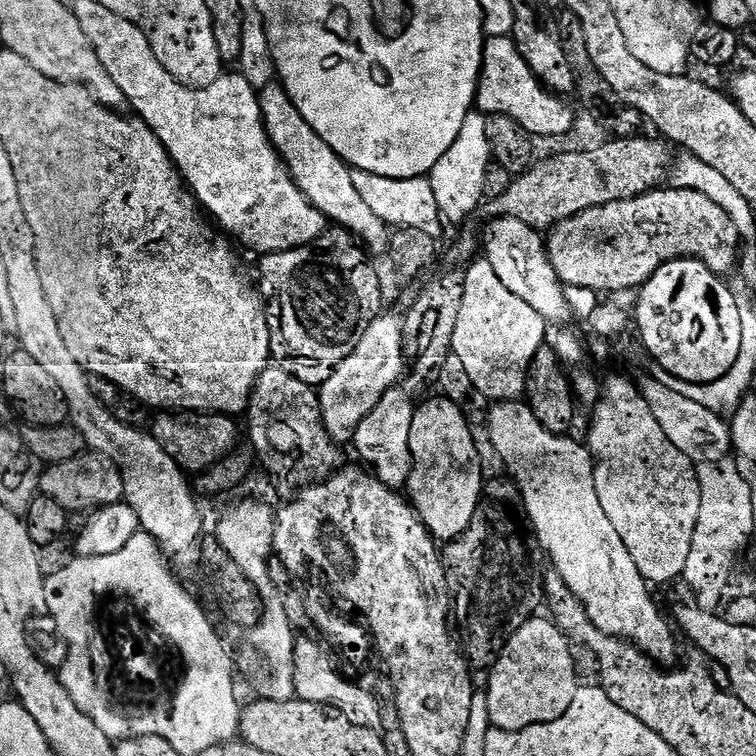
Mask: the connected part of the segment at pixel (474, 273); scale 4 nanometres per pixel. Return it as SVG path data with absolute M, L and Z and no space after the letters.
M476 258L467 265L464 272L466 291L462 293L462 310L458 313L458 326L454 326L454 342L452 352L466 365L466 371L474 381L474 386L486 394L489 402L516 402L524 396L526 378L530 370L530 362L540 348L545 347L544 328L546 321L530 302L522 302L518 294L513 294L498 278L494 266L483 258Z

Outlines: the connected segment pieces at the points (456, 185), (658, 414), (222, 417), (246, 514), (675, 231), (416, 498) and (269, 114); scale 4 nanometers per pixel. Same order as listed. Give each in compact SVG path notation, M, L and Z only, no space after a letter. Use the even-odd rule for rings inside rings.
M479 110L469 112L454 146L438 158L430 173L434 198L438 198L441 217L445 221L464 220L485 199L486 170L493 163L490 142L486 142L486 115Z
M655 378L641 383L639 389L654 418L658 418L658 426L666 430L666 438L670 438L670 442L674 442L674 446L678 446L678 450L682 450L682 454L689 456L693 462L712 464L715 460L725 459L733 451L732 430L729 421L721 413L706 410L702 402L685 398L678 394L678 390L670 390L670 387Z
M164 410L159 413L160 416L151 421L150 435L156 439L158 446L170 454L170 458L176 460L177 466L183 468L185 473L203 474L212 468L218 461L223 460L229 452L237 447L236 444L236 424L231 415L222 412L189 412L187 410Z
M244 500L236 504L224 516L220 524L218 539L220 545L242 566L246 578L254 582L261 600L264 602L264 612L257 624L250 629L252 648L260 655L264 663L264 672L268 681L264 686L265 699L278 702L290 702L297 699L294 690L294 646L298 639L297 629L293 628L290 618L286 618L286 606L282 606L282 598L270 578L268 561L274 556L274 530L276 529L276 512L268 504L260 500Z
M661 186L655 192L647 192L645 196L635 196L629 200L619 200L618 202L610 202L606 206L594 206L590 210L586 210L581 216L571 216L556 225L547 233L546 243L548 245L548 257L550 258L554 270L558 274L560 280L565 286L570 287L588 287L599 294L613 294L615 292L626 291L628 288L637 290L643 288L644 283L656 273L663 264L669 264L672 260L700 260L711 272L715 272L717 276L727 277L727 272L736 272L738 261L742 255L742 237L738 226L730 218L730 214L726 212L718 204L714 202L714 198L710 198L706 194L702 194L698 190L688 190L686 188L673 188L671 186Z
M447 398L439 399L428 400L416 408L414 422L410 426L412 477L408 480L406 492L417 516L423 520L433 537L437 541L447 542L458 538L458 534L462 534L462 530L470 526L470 518L474 518L474 510L484 490L486 475L480 469L480 452L476 449L475 438L472 437L473 425L464 417L462 410L458 410L456 403Z
M273 82L259 89L260 109L266 126L270 142L275 146L276 152L284 159L293 180L304 189L308 199L324 213L333 225L347 228L362 241L363 247L369 253L387 253L390 239L390 228L366 206L362 194L358 194L352 177L353 169L345 164L341 156L325 142L302 118L298 106L288 96L284 85Z

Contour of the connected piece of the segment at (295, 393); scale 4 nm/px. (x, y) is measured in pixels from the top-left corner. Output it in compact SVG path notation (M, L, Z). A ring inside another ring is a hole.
M269 366L258 378L248 402L248 432L252 435L255 455L276 480L299 490L319 482L341 467L341 445L326 430L320 413L320 398L313 385L286 374L286 370Z

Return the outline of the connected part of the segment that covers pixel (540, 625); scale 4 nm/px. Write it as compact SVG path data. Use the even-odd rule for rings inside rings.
M540 619L528 620L508 639L507 646L500 651L495 664L487 673L489 676L486 691L493 728L507 732L521 732L535 724L554 722L562 718L562 714L566 714L566 710L570 710L570 705L574 703L578 681L576 681L576 660L572 657L573 645L551 619Z

